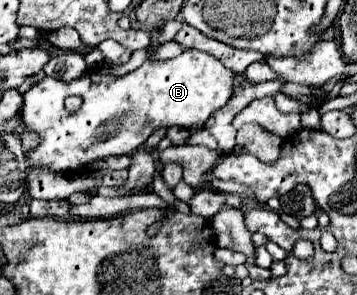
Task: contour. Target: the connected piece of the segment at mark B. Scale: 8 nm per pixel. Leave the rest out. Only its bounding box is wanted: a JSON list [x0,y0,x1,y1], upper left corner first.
[23,49,235,173]

